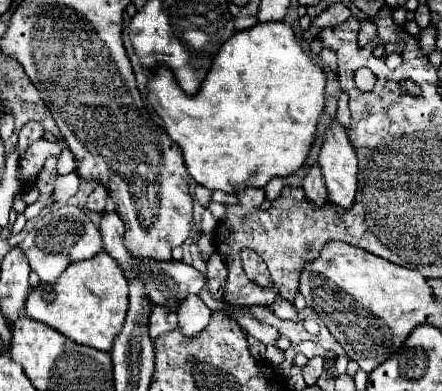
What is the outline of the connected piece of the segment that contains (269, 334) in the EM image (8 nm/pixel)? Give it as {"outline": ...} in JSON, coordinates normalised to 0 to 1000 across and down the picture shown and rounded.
{"outline":[[[529,808],[548,839],[561,839],[561,854],[584,864],[588,875],[597,875],[602,885],[624,885],[629,864],[633,864],[633,849],[620,839],[620,834],[606,834],[606,829],[588,829],[584,818],[575,818],[570,808]]]}

